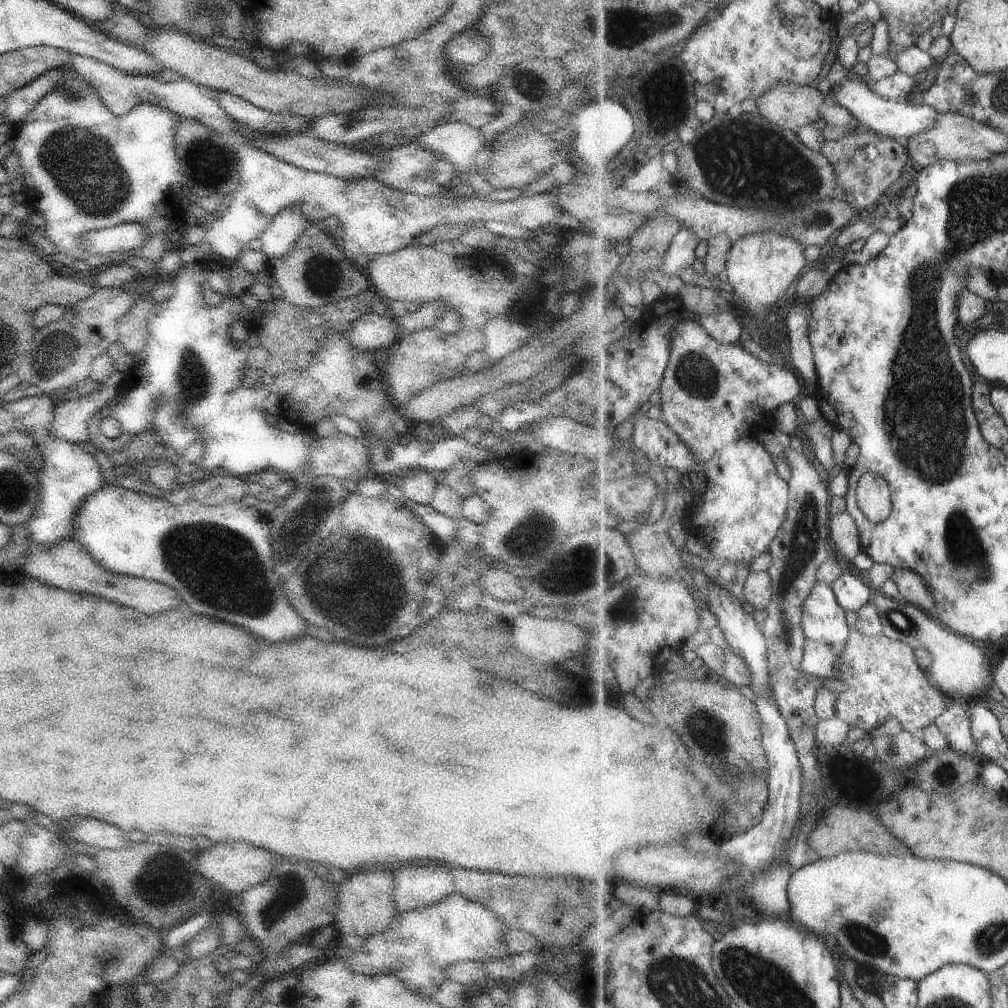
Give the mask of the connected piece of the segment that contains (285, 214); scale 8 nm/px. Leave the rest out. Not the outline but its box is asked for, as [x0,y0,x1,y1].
[261,206,308,262]

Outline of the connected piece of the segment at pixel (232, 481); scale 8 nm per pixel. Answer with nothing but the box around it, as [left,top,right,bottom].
[190,475,249,507]

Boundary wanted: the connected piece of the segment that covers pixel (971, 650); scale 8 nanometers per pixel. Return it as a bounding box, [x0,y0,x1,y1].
[872,591,995,701]

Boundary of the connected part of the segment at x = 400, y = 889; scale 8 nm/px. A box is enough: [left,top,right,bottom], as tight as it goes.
[395,861,456,914]

